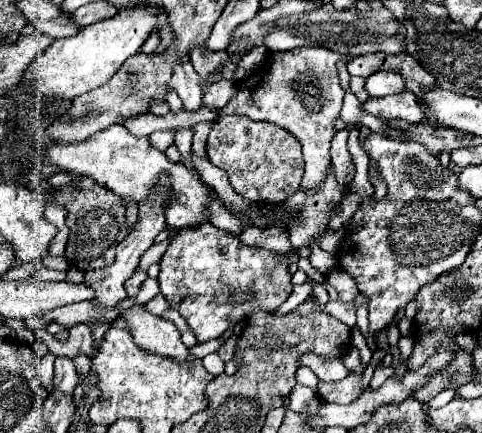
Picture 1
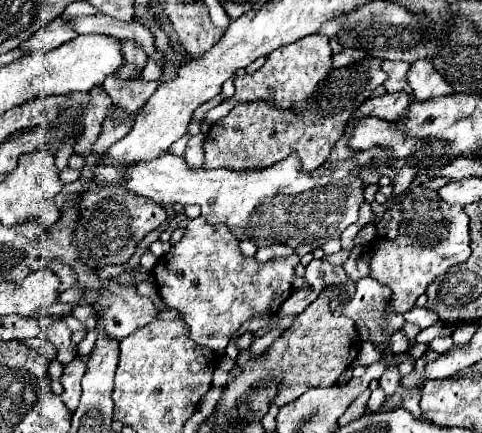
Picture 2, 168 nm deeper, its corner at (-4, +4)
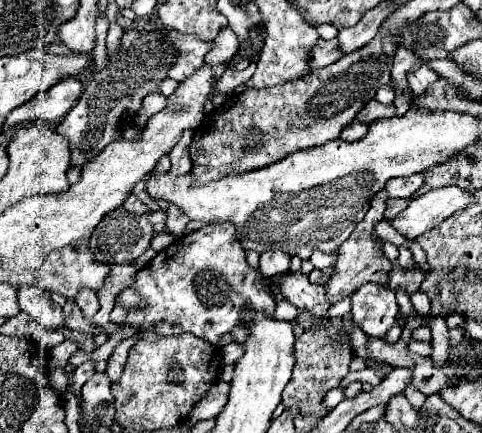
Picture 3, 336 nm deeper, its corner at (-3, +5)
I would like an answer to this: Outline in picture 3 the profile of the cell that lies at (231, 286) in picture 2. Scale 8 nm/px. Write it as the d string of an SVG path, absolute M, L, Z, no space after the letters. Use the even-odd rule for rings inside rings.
M207 224L197 232L177 238L175 244L161 250L137 274L131 288L141 294L143 304L141 310L139 306L131 308L125 322L171 336L191 332L215 348L221 348L223 334L245 324L243 310L275 312L275 298L265 288L263 274L247 264L245 250L235 238L235 226L229 224Z

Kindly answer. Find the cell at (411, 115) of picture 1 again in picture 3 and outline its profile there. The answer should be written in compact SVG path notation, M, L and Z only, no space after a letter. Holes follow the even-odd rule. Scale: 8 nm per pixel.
M369 100L369 102L365 104L365 108L357 114L357 120L371 124L371 122L375 122L375 120L379 120L379 118L391 118L391 116L395 116L395 110L397 110L397 108L395 108L393 104L391 104L391 106L385 106L385 104L377 102L377 100Z

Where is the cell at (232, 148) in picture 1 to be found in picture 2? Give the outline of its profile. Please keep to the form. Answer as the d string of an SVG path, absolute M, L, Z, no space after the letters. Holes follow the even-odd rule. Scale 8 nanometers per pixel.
M367 56L367 59L352 63L348 67L332 69L324 81L318 83L312 97L302 111L280 109L268 101L238 103L226 117L216 121L204 139L204 169L232 167L232 169L254 169L270 167L290 153L298 153L304 161L304 171L320 167L336 141L344 135L348 119L352 119L356 107L370 99L372 91L382 85L388 75L382 71L383 60Z

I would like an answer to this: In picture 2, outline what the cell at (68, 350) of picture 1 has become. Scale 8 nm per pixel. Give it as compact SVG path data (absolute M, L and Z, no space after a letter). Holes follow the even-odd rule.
M78 305L78 307L74 307L72 315L74 315L78 321L82 321L82 323L88 327L88 331L90 331L90 329L96 329L96 311L94 311L92 305Z

